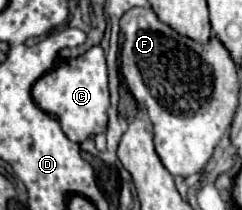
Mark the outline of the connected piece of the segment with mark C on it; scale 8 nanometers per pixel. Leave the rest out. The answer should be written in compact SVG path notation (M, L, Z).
M102 46L90 48L86 54L78 58L68 58L54 70L46 72L32 86L32 98L44 112L58 118L64 134L72 142L84 142L90 136L106 132L110 92L108 92L106 52L102 50Z

